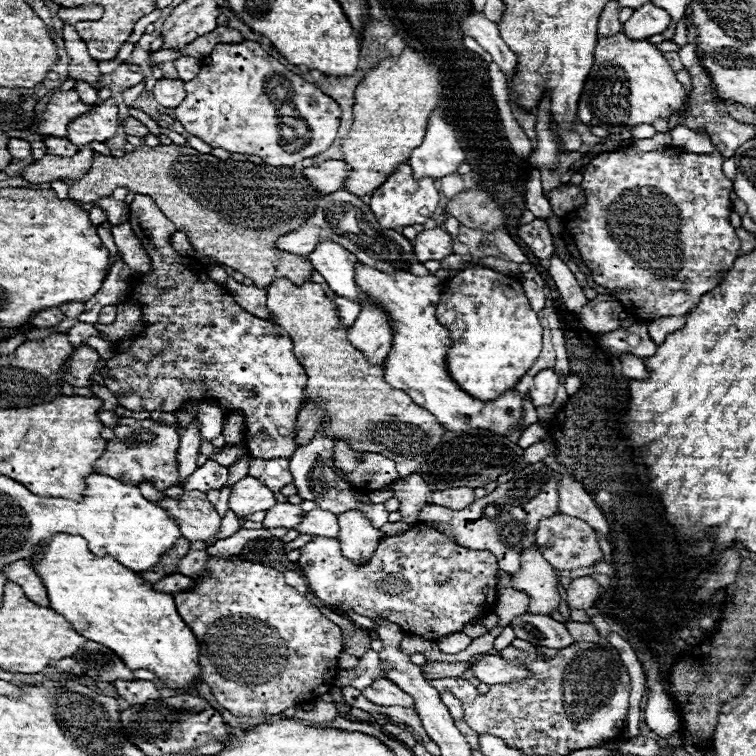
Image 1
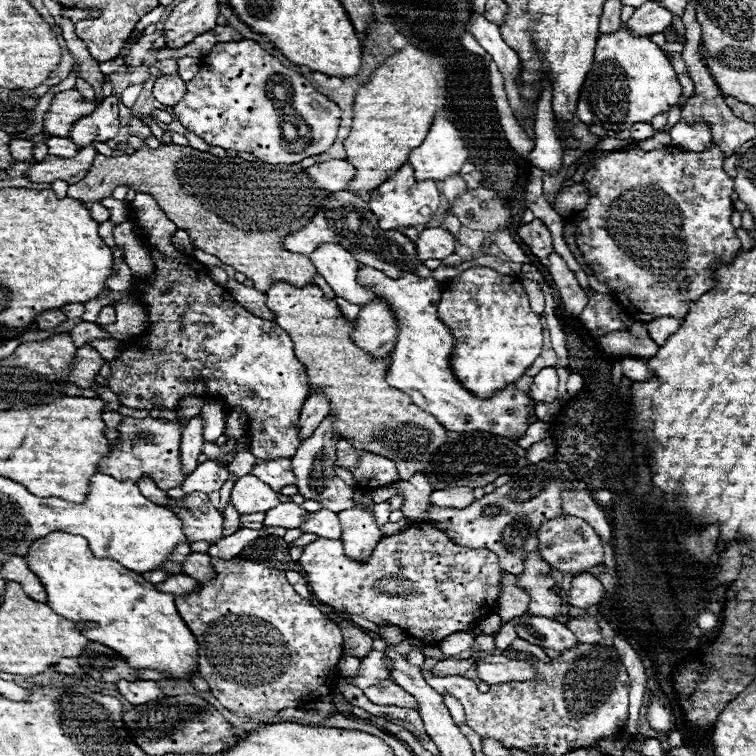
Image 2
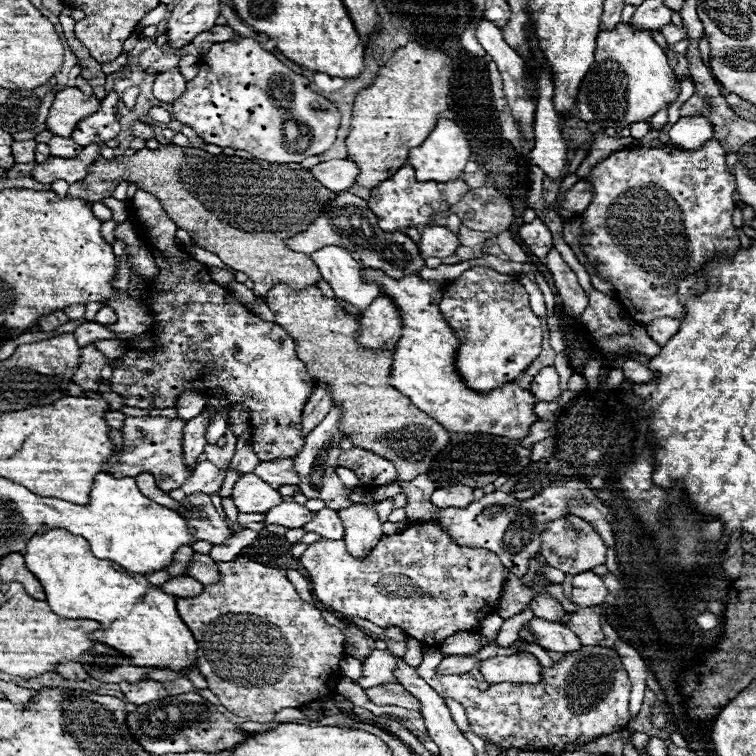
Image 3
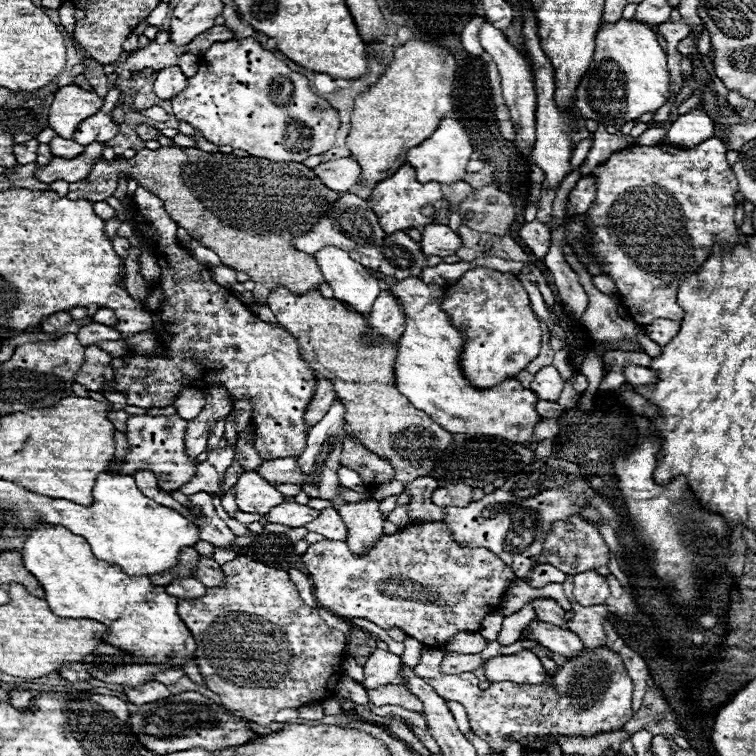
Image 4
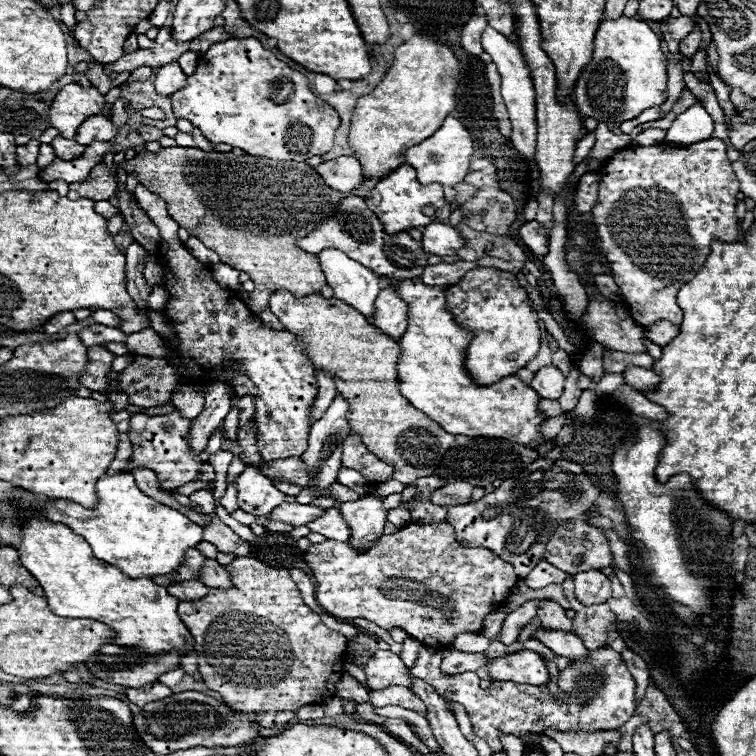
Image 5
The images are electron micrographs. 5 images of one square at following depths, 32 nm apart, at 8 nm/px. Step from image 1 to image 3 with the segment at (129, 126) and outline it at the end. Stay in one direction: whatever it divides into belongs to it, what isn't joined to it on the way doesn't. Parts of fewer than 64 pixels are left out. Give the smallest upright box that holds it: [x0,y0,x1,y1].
[132,122,154,140]

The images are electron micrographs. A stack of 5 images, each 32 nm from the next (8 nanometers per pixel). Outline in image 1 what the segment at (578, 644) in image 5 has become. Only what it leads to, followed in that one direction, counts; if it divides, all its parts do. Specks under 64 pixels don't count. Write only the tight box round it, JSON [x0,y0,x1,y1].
[512,614,572,650]

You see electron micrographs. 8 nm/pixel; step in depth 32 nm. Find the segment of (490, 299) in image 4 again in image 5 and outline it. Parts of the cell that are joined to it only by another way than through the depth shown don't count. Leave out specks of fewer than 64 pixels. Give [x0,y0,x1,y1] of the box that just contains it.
[446,266,540,384]

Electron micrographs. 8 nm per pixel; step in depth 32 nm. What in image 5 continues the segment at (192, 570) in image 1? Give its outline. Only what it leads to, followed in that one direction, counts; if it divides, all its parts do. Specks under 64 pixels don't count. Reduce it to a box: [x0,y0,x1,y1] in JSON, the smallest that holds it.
[200,560,232,590]

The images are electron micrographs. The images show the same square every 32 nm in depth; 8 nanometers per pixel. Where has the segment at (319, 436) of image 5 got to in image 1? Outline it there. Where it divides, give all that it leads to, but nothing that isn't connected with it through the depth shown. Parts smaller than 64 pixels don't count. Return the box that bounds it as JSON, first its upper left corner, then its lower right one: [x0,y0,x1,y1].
[290,432,388,528]

